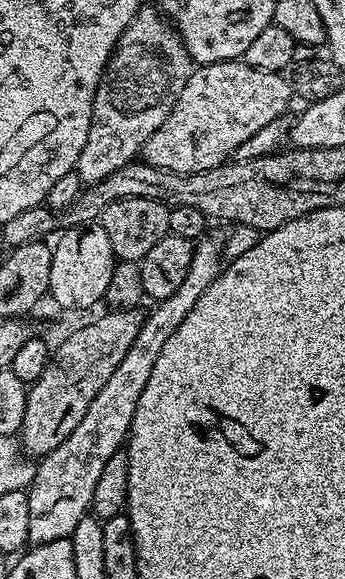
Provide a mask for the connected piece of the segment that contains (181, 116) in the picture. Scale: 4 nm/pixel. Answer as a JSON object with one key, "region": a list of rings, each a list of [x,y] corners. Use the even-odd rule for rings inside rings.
{"region":[[[244,60],[202,65],[190,72],[167,119],[141,148],[145,164],[176,173],[198,173],[232,158],[239,143],[247,143],[259,127],[278,120],[291,102],[291,85],[281,73],[259,71]]]}

